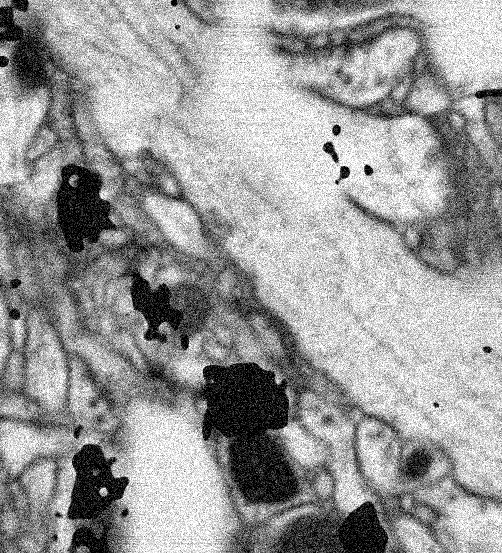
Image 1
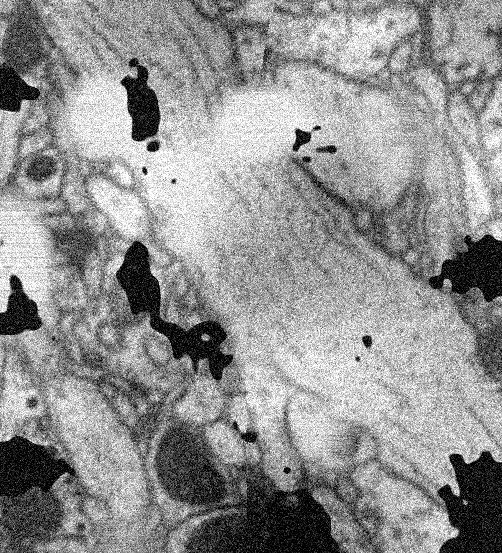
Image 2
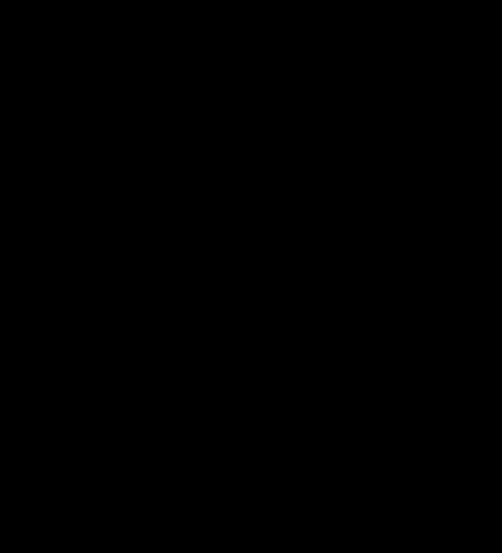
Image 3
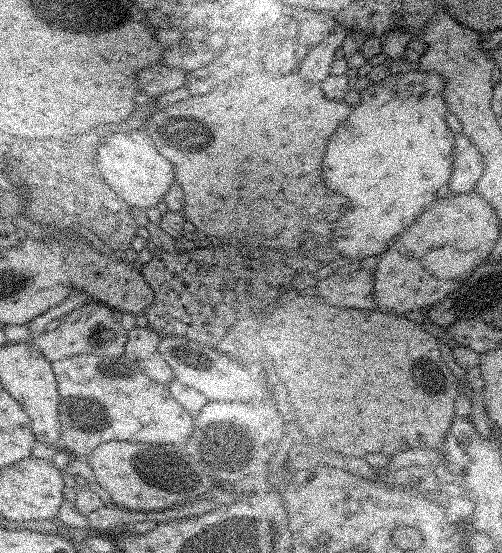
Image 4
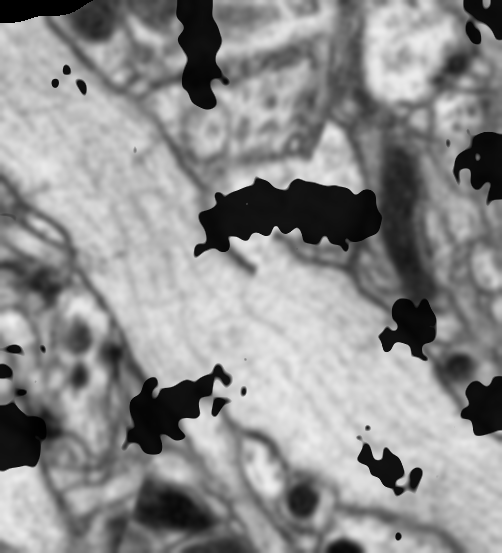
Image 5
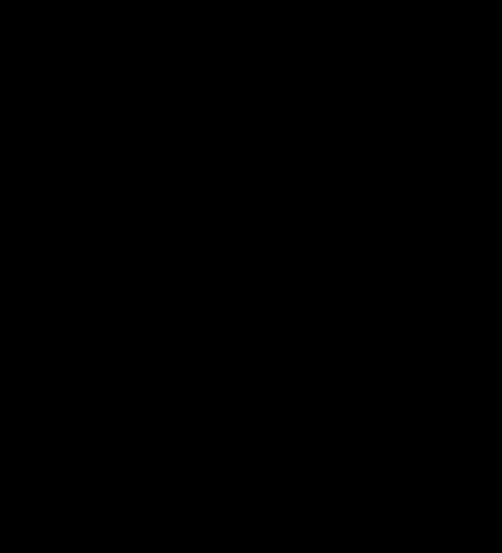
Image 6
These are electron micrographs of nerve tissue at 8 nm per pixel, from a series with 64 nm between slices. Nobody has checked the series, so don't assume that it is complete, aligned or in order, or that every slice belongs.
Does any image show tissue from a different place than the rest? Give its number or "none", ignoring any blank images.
4

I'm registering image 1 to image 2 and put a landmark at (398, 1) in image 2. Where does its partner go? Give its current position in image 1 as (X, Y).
(395, 27)

